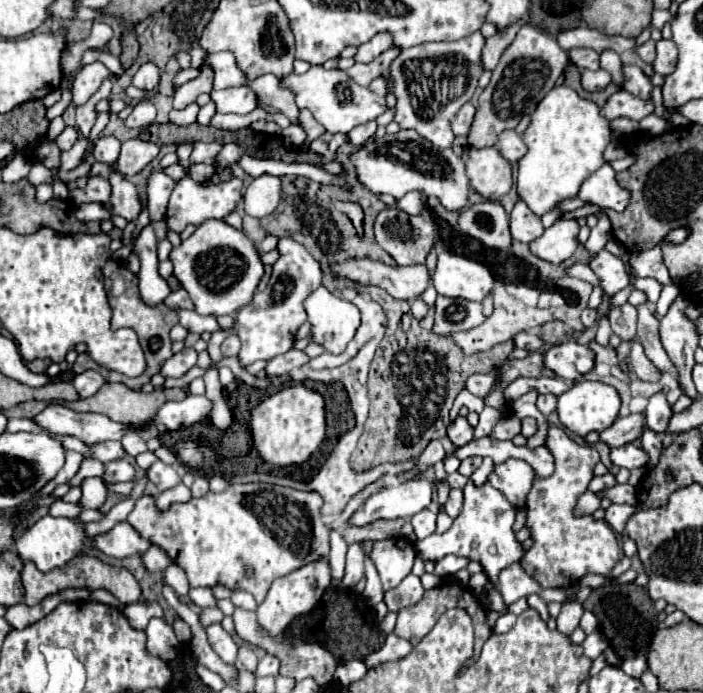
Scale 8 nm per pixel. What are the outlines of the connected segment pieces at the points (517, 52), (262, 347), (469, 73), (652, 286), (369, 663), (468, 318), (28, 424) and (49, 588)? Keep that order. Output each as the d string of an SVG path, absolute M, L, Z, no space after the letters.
M525 24L517 32L513 44L503 52L497 68L493 70L489 86L479 96L475 120L467 134L469 146L471 148L495 146L497 136L503 130L515 128L521 116L531 114L535 110L535 106L543 100L543 96L555 86L565 66L567 66L567 52L563 52L549 34Z
M281 238L277 244L279 260L273 264L271 278L267 282L267 288L263 292L257 292L247 304L247 308L241 308L237 312L237 336L241 340L241 352L239 362L241 366L247 366L255 360L269 360L273 356L285 354L293 346L293 332L305 322L307 314L303 308L303 300L321 286L323 272L319 262L295 240Z
M473 32L453 42L425 42L403 50L391 62L391 76L395 78L393 94L397 96L395 122L401 128L413 128L423 138L439 148L449 148L455 134L451 132L451 120L459 108L471 100L477 82L483 74L481 54L485 38L481 32Z
M631 270L631 276L635 278L633 288L643 290L643 292L649 296L651 304L655 304L655 302L657 302L657 298L659 298L659 292L661 292L661 284L659 284L657 280L653 280L653 278L641 278L641 276L637 276L637 272L635 272L635 270Z
M391 632L391 634L387 634L385 644L383 644L379 650L371 652L369 656L365 656L363 662L365 662L367 668L375 668L375 666L379 666L379 664L383 664L383 662L403 658L405 654L411 652L411 648L413 648L413 646L411 646L407 640L401 640L399 636L395 636L395 634Z
M439 296L435 302L435 326L437 336L451 336L455 332L477 328L485 322L481 302L471 302L465 298Z
M9 418L7 422L9 432L47 432L45 428L39 428L33 418Z
M91 554L77 556L67 566L51 570L51 572L39 572L33 562L25 562L21 578L23 578L23 586L25 586L25 600L23 602L29 604L29 606L39 604L43 598L47 598L47 596L51 596L55 592L61 592L65 588L87 588L87 590L103 588L103 590L111 592L121 604L133 604L133 602L137 602L141 598L141 588L139 588L137 580L133 578L133 574L129 570L103 564L99 558L95 558Z

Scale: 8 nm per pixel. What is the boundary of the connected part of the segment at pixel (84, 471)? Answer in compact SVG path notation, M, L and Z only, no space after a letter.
M89 458L89 460L83 460L81 462L81 468L79 468L79 472L71 478L71 486L79 486L85 478L93 478L93 476L97 476L97 478L103 478L103 472L105 472L105 464L99 464L99 460L95 460L95 458Z

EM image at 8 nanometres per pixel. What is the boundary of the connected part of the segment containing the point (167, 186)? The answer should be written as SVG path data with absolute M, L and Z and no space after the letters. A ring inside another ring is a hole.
M155 170L147 180L147 196L149 196L149 216L151 220L163 220L167 212L169 196L175 188L175 182L163 174L161 170Z

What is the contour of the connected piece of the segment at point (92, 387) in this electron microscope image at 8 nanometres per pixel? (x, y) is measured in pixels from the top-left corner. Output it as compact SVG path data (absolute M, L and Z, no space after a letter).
M87 370L87 372L81 372L81 374L77 374L73 378L73 386L77 388L81 398L93 396L103 384L105 384L105 380L103 380L103 376L97 370Z

